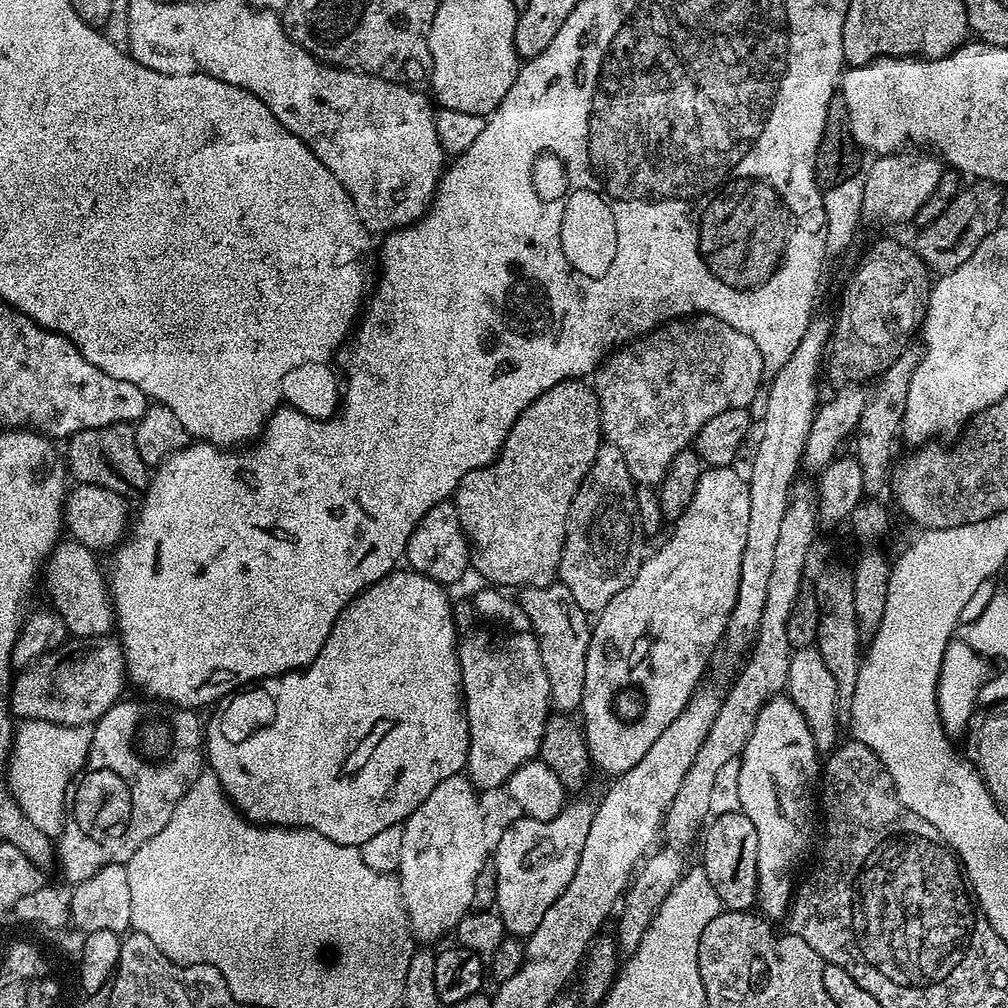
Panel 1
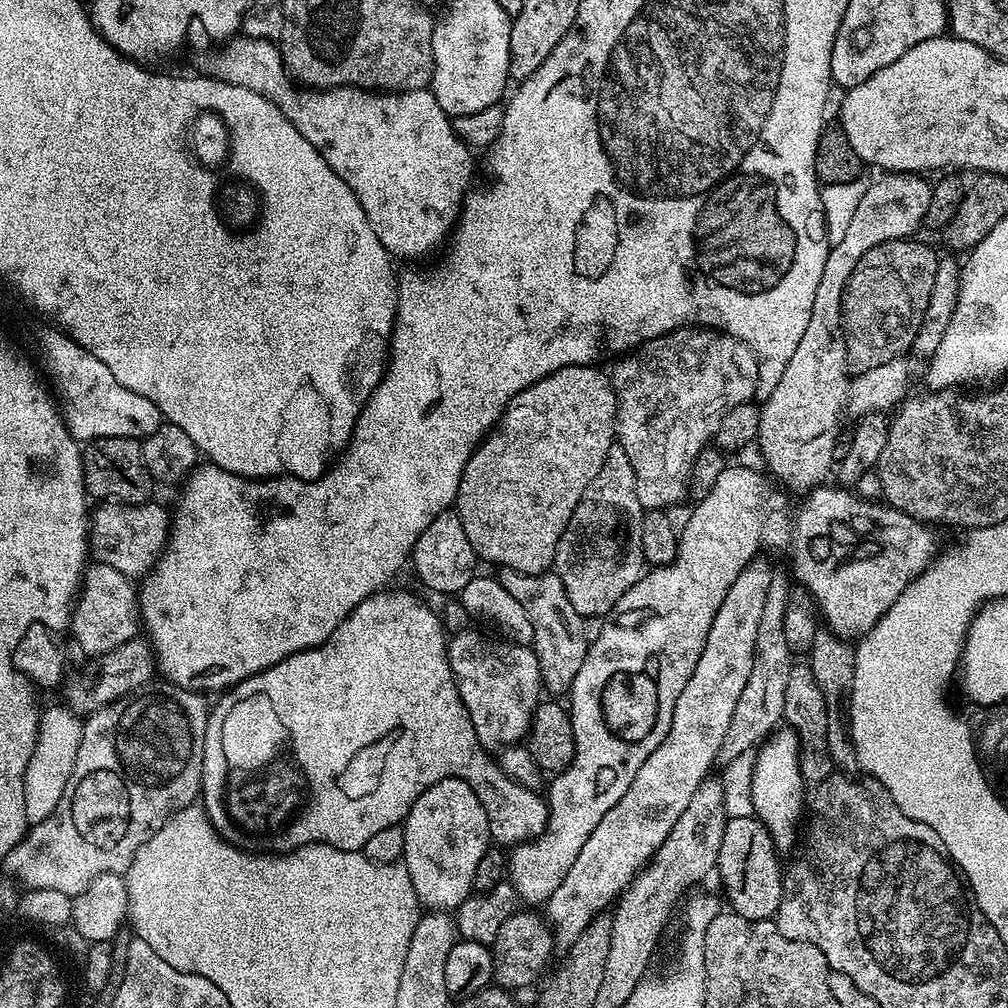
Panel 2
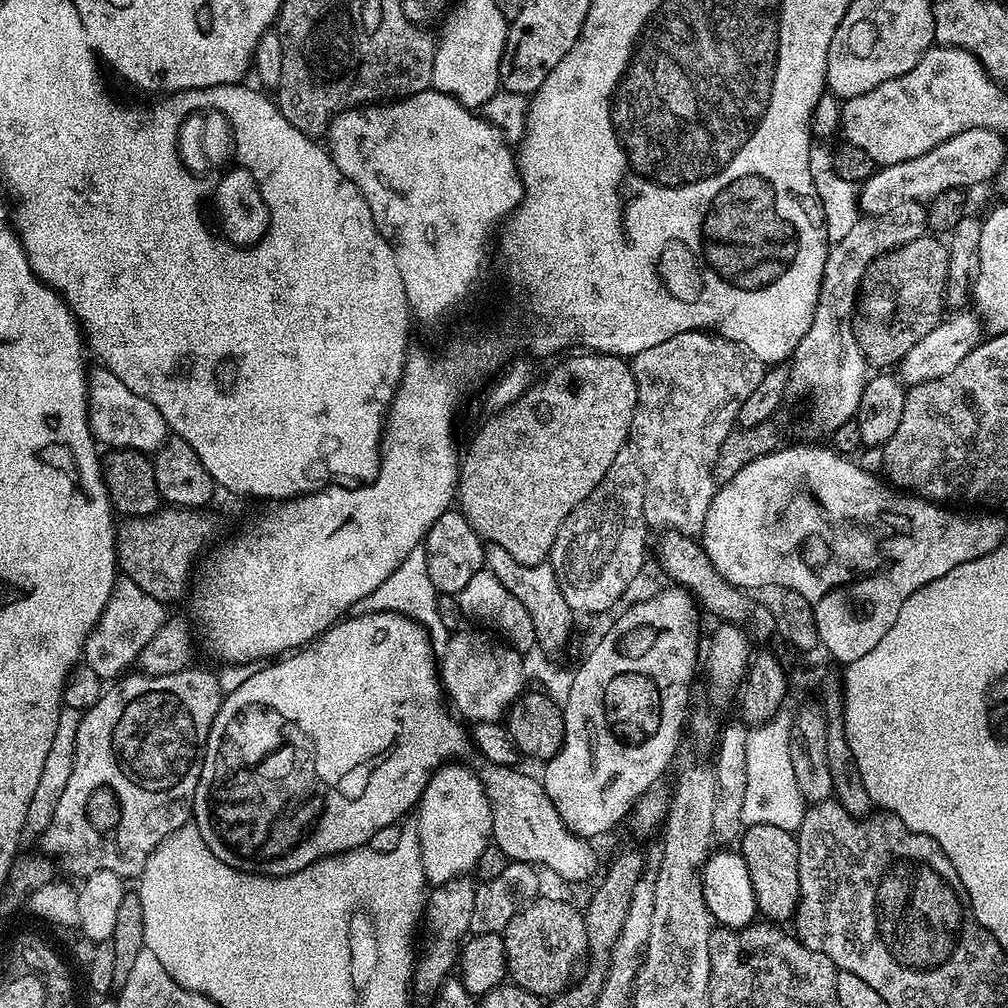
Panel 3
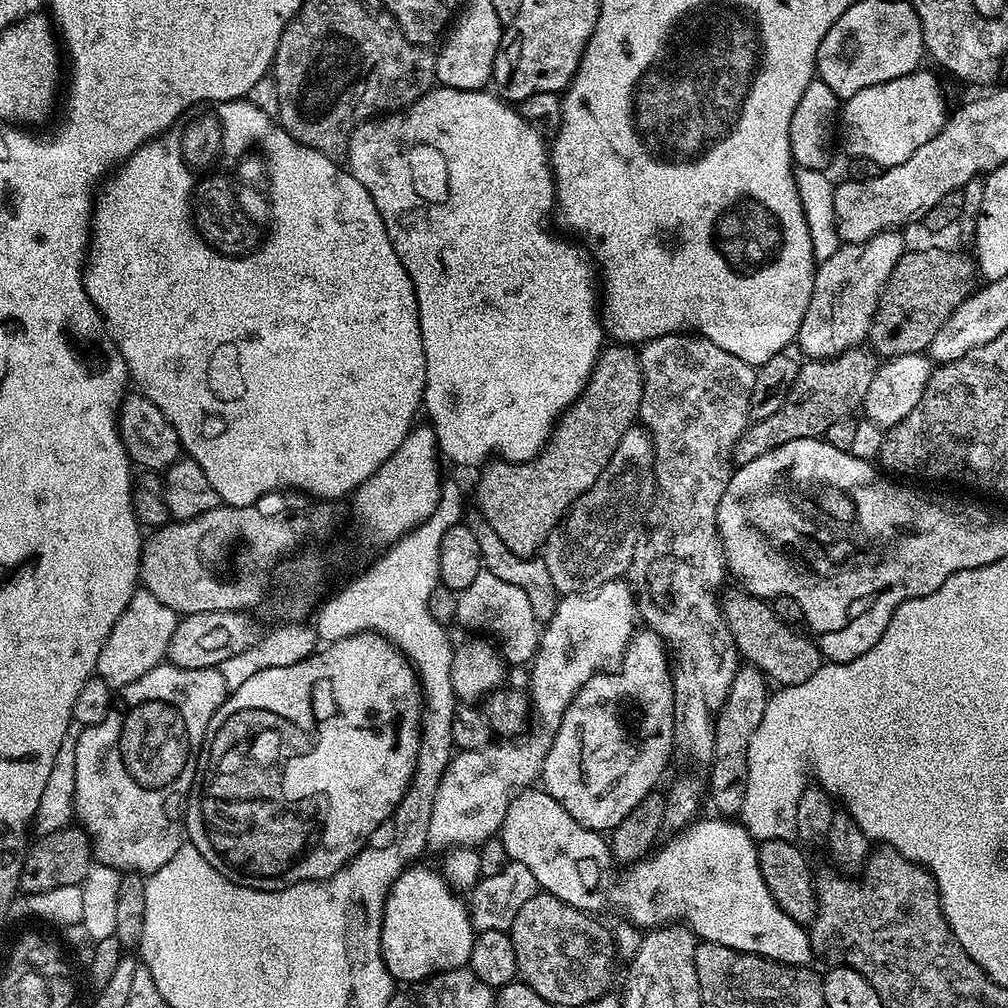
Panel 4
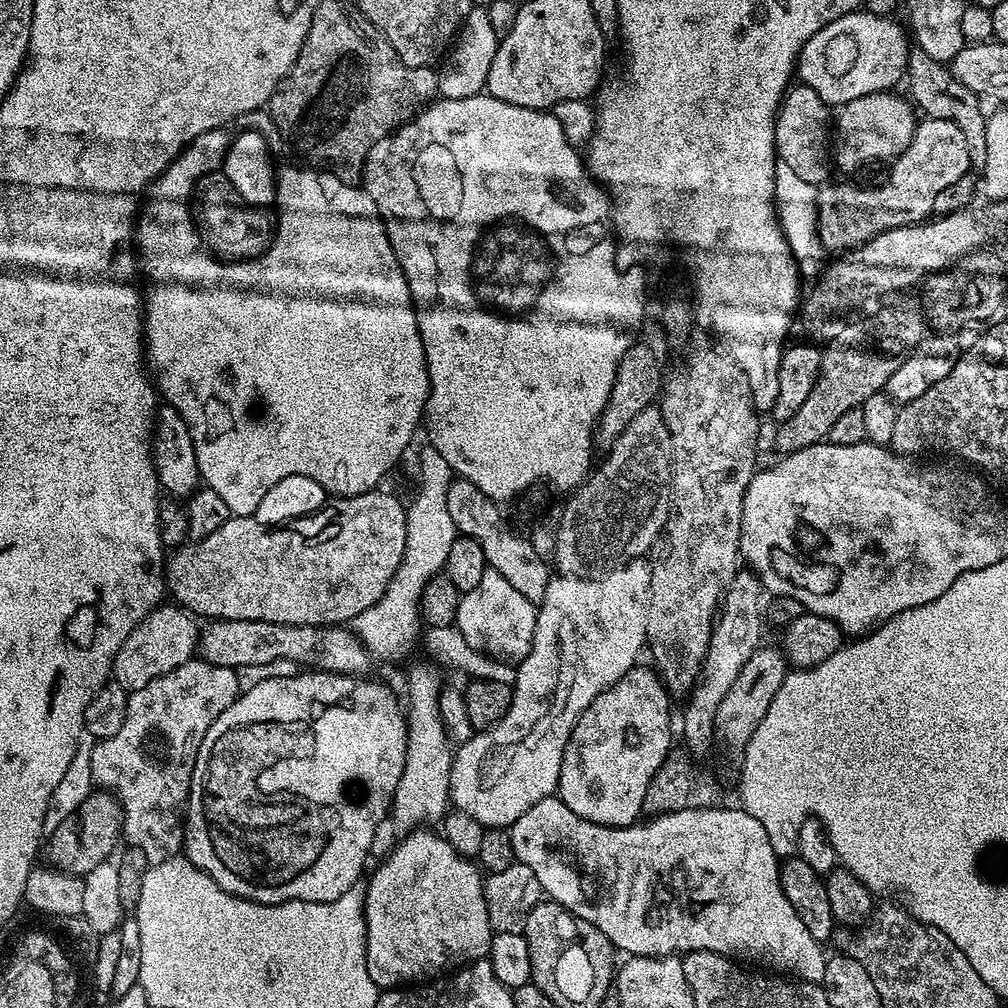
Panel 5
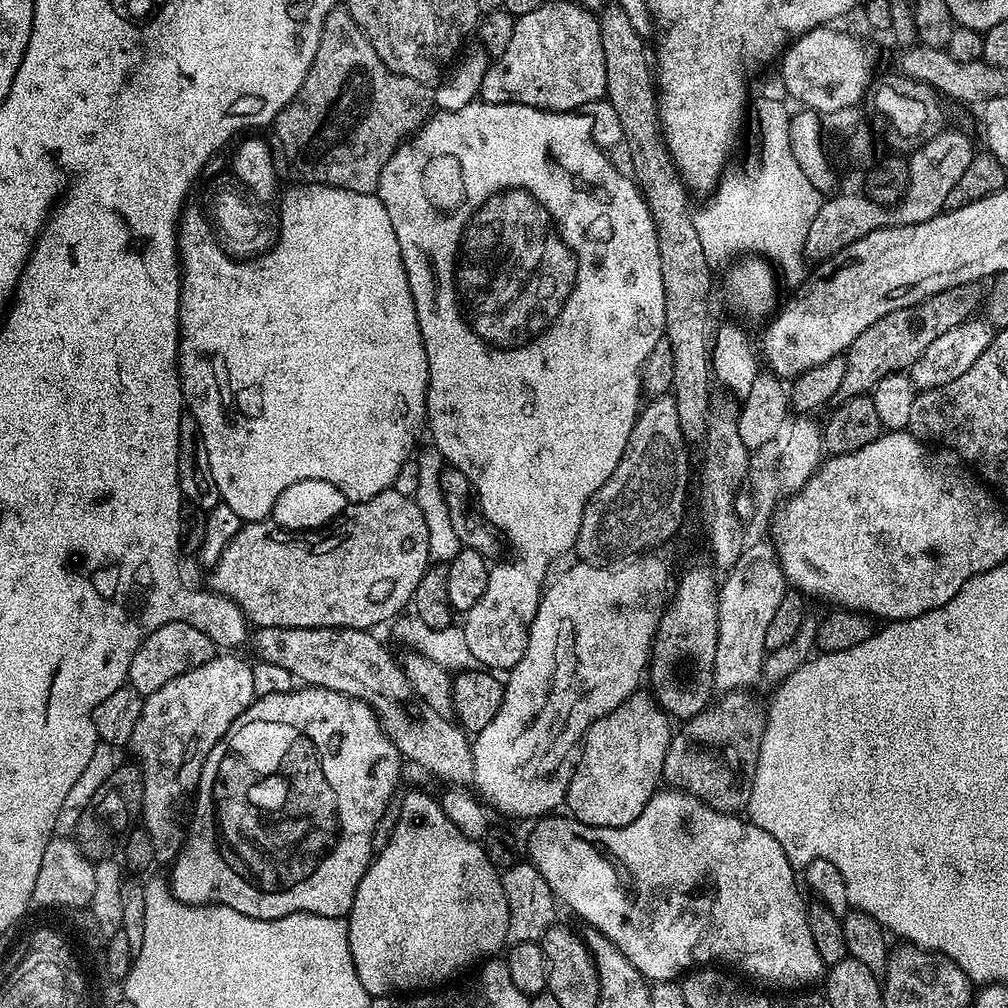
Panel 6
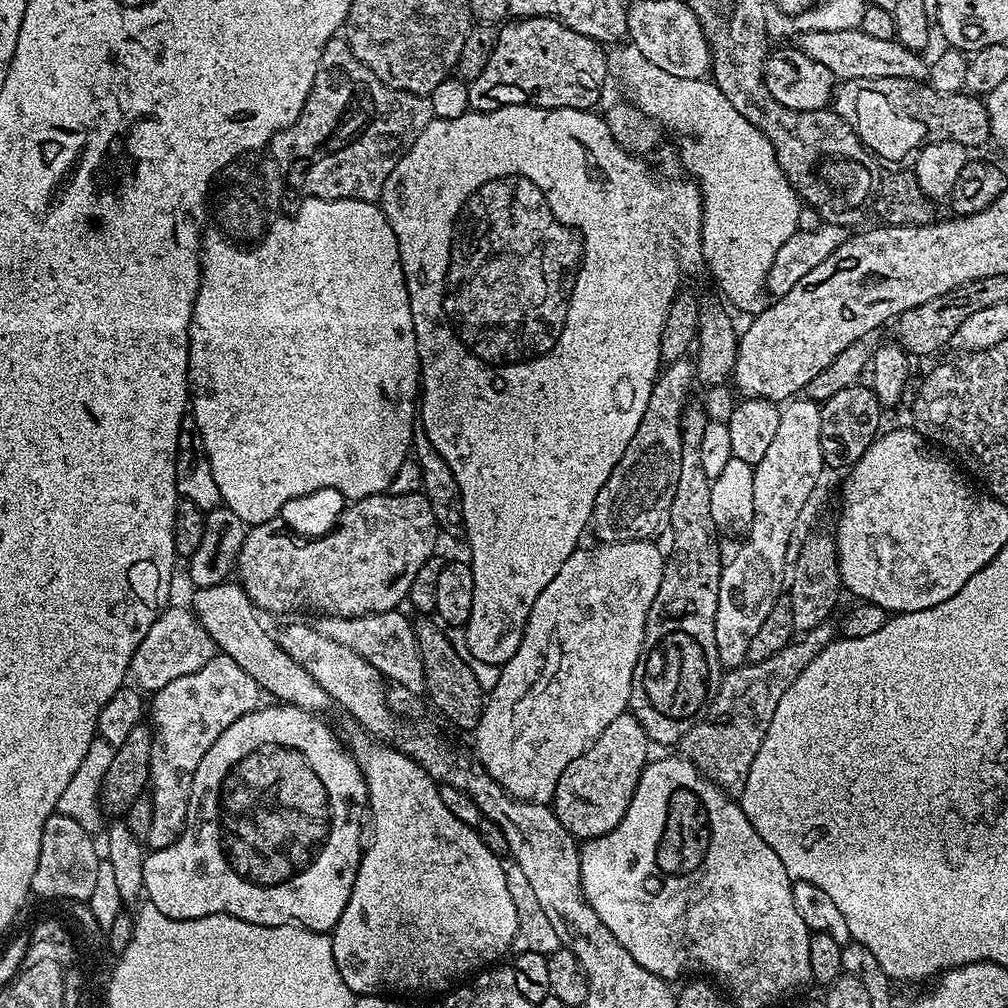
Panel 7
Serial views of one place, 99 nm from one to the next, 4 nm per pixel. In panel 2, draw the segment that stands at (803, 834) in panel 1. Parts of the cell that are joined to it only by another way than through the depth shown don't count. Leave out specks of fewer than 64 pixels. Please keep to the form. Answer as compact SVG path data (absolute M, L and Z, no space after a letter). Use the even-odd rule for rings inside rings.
M787 726L777 727L767 741L760 745L755 757L750 786L752 811L756 819L767 826L777 849L784 850L795 842L796 819L800 811L806 808L806 781L800 769L800 743L796 733Z

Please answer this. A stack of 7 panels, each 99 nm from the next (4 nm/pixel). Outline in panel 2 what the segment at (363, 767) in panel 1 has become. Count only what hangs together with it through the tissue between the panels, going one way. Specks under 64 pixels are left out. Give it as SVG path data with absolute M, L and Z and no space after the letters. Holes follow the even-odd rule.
M381 590L373 596L366 597L358 607L322 642L317 648L308 648L305 652L294 654L274 666L270 666L257 676L252 676L231 690L225 691L217 704L211 705L204 739L204 757L202 758L202 807L210 822L216 827L222 839L246 852L257 854L279 854L293 852L307 844L329 844L342 850L358 852L366 846L366 841L374 834L386 830L386 826L403 825L408 811L414 806L416 799L423 792L430 790L434 782L446 778L464 780L474 794L478 794L478 802L482 802L482 810L488 815L490 834L495 843L527 844L535 836L544 833L548 824L548 805L545 797L531 788L516 784L501 770L499 763L492 760L487 749L478 742L478 734L474 734L474 726L470 722L468 712L460 697L452 667L448 661L448 640L444 625L435 611L431 612L422 601L408 592L388 592Z

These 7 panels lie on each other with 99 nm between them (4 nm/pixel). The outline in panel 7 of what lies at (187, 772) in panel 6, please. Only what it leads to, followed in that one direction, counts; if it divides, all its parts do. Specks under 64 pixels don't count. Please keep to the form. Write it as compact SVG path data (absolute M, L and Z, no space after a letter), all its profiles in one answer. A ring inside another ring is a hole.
M217 654L213 656L202 670L194 670L194 674L185 674L182 678L174 678L174 682L158 690L150 700L150 727L152 730L152 778L150 795L154 806L152 819L152 836L160 840L172 840L184 832L188 824L188 811L193 811L192 787L198 784L198 773L208 760L208 752L215 742L238 718L256 711L261 707L262 689L234 658Z

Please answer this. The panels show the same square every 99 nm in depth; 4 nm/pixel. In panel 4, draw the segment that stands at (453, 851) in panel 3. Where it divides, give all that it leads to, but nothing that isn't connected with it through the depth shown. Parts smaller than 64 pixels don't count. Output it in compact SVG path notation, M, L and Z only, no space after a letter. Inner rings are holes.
M627 579L611 580L593 592L579 592L573 596L564 596L557 603L552 617L543 625L540 633L540 649L535 660L531 661L532 688L530 699L535 719L540 719L536 729L525 731L512 738L504 738L499 742L487 744L485 748L457 751L446 766L446 774L442 774L442 782L438 782L438 795L434 798L434 811L430 814L430 834L428 848L447 850L460 845L479 846L485 840L491 840L499 833L502 822L508 813L508 807L514 797L533 787L539 781L540 771L544 765L546 754L552 745L556 731L560 729L562 718L570 706L570 702L590 682L590 678L615 665L628 643L632 640L638 625L638 600L632 597L633 585L627 584Z

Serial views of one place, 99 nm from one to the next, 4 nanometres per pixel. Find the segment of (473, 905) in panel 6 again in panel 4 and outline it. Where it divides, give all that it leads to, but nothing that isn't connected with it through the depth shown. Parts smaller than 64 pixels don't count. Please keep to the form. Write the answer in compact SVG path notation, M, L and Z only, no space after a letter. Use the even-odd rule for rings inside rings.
M410 866L396 879L394 886L388 891L384 903L384 921L380 931L380 949L384 965L388 973L397 982L411 986L429 976L437 976L440 972L449 972L467 965L478 935L472 926L472 913L463 895L457 894L451 883L434 867L420 868Z

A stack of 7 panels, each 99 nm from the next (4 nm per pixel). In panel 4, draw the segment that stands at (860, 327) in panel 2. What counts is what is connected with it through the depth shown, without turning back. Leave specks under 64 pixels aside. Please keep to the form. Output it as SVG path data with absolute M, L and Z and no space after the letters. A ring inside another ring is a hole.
M948 248L905 251L880 292L880 305L876 307L867 339L870 344L872 340L884 358L923 353L950 314L954 314L954 310L958 310L958 306L962 306L962 302L978 288L976 280L978 267L971 255L963 256Z

